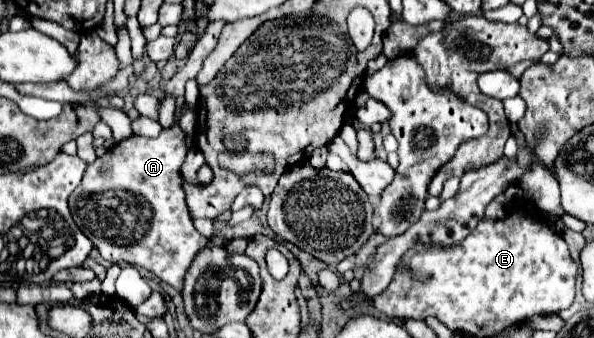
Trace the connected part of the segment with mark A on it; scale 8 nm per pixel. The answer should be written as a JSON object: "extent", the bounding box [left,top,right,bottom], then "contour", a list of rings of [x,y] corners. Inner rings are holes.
{"extent":[70,103,208,291],"contour":[[[186,103],[176,109],[176,125],[172,129],[164,129],[156,139],[132,135],[116,145],[112,145],[102,157],[98,157],[92,165],[86,167],[82,183],[70,195],[70,211],[80,227],[80,231],[94,243],[100,255],[110,263],[130,263],[136,267],[144,267],[152,271],[160,281],[172,285],[176,291],[184,289],[184,275],[194,259],[194,255],[208,243],[194,225],[192,217],[184,199],[184,177],[182,177],[182,163],[188,153],[186,137],[178,127],[178,119],[182,109],[188,107]],[[146,211],[152,211],[152,217],[146,219]]]}

